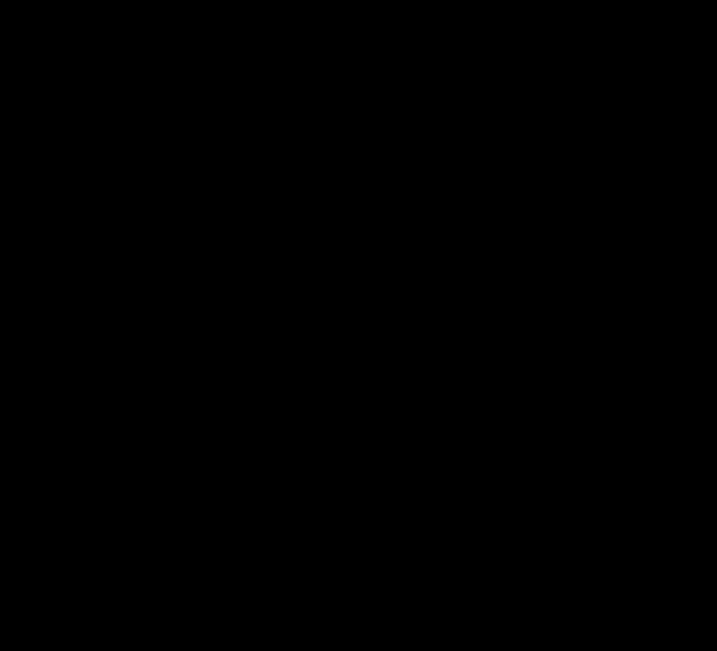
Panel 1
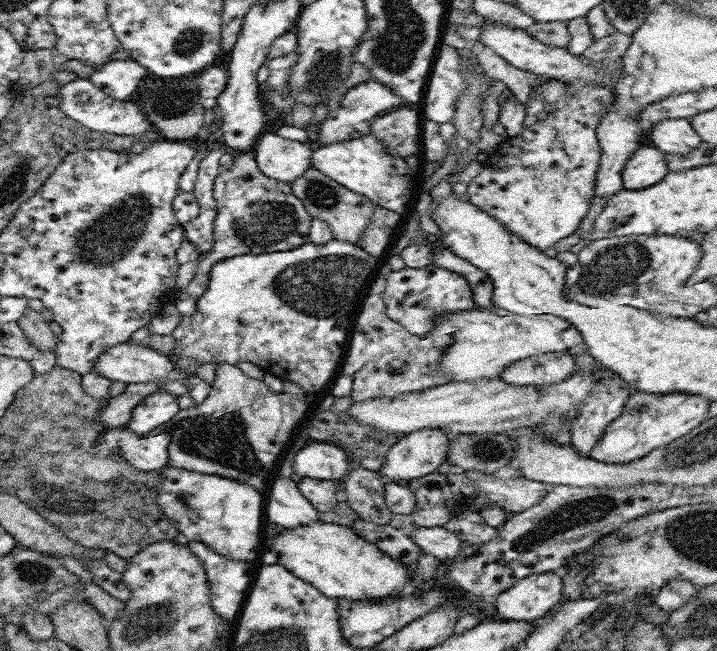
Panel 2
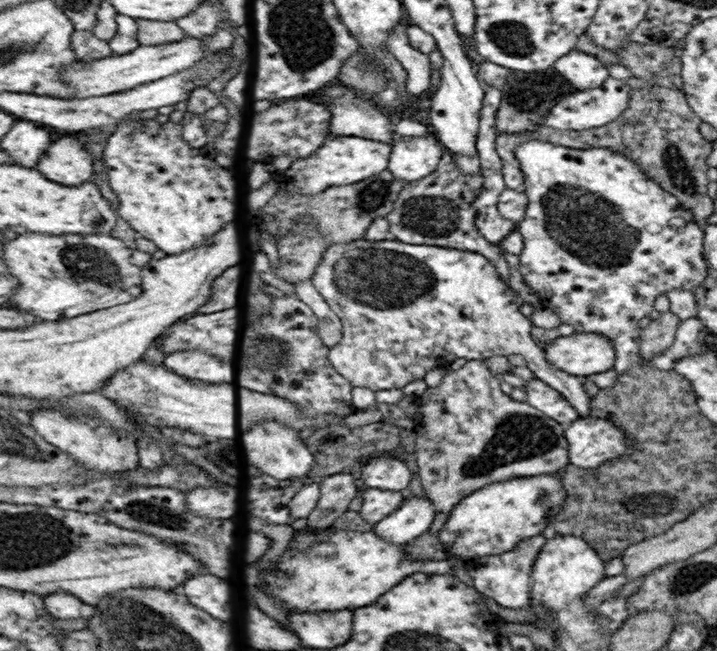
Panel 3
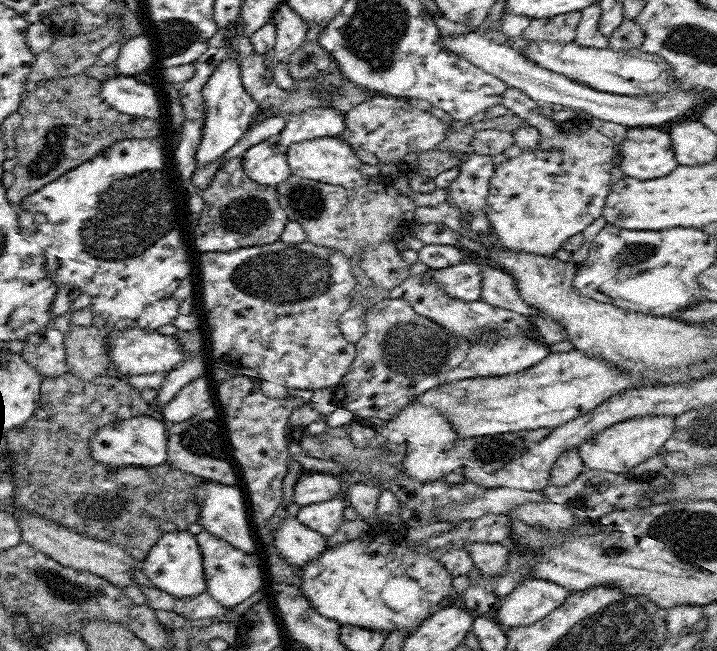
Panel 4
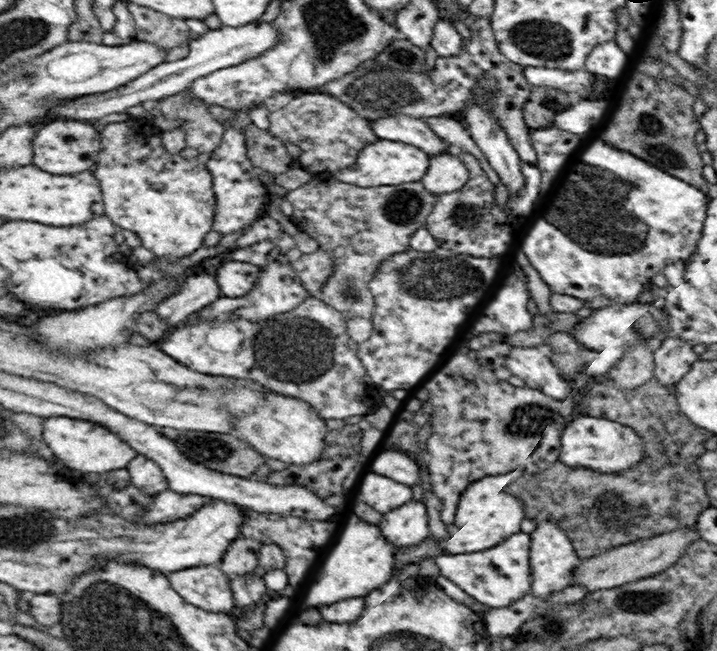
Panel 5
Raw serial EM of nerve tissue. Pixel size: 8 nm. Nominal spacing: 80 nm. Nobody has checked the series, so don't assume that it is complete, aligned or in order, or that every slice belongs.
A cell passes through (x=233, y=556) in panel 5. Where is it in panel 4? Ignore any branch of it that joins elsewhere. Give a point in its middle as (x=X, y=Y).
(x=491, y=558)

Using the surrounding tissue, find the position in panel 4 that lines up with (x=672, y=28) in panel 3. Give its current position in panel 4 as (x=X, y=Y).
(x=44, y=18)

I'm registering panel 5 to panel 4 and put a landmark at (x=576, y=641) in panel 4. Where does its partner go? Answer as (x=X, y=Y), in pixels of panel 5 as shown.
(x=161, y=630)

